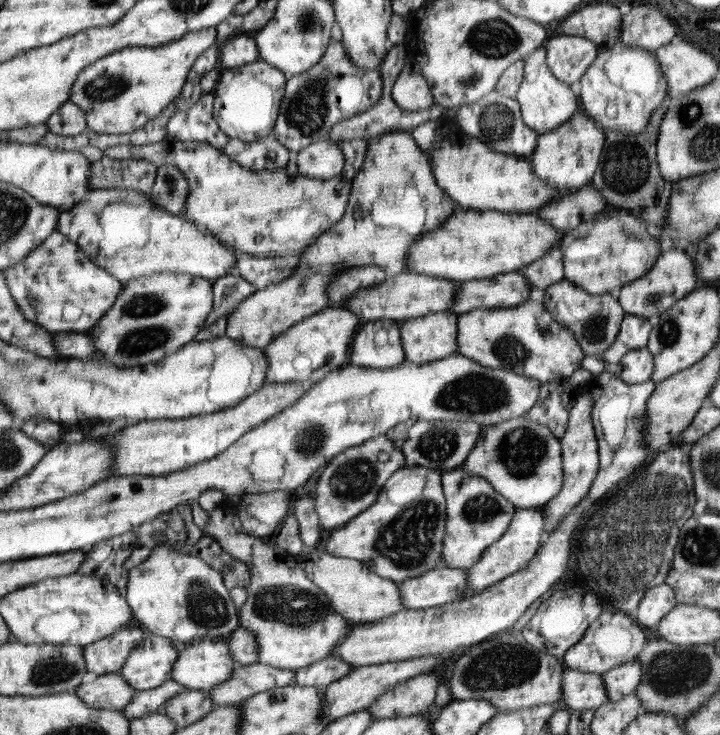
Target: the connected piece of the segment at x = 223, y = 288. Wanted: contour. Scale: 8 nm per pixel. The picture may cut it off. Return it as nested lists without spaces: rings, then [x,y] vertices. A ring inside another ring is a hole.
[[[230,274],[215,280],[215,302],[212,314],[207,318],[204,328],[216,322],[221,316],[227,316],[255,291],[255,286],[240,275]]]

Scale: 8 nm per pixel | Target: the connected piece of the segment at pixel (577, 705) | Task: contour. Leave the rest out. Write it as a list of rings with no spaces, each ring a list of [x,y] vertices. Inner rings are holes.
[[[565,669],[562,705],[571,711],[596,710],[609,701],[606,685],[599,674]]]

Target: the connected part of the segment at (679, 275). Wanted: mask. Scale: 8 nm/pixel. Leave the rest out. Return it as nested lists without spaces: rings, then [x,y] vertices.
[[[670,250],[666,253],[662,252],[662,256],[658,257],[654,266],[642,278],[625,284],[616,295],[625,313],[652,318],[662,314],[676,301],[692,292],[698,279],[692,257],[689,257],[685,251]]]

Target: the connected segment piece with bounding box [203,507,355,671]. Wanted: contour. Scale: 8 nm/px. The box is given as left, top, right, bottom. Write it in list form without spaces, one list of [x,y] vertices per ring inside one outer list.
[[[217,507],[209,513],[209,517],[210,523],[203,530],[204,534],[214,537],[226,552],[246,563],[253,572],[250,584],[246,588],[247,602],[240,608],[240,628],[252,631],[256,637],[258,646],[256,663],[296,671],[329,658],[336,645],[355,627],[348,622],[349,617],[332,610],[328,596],[307,578],[306,572],[298,568],[294,557],[278,553],[271,541],[249,535],[244,530],[239,513],[227,512]]]

